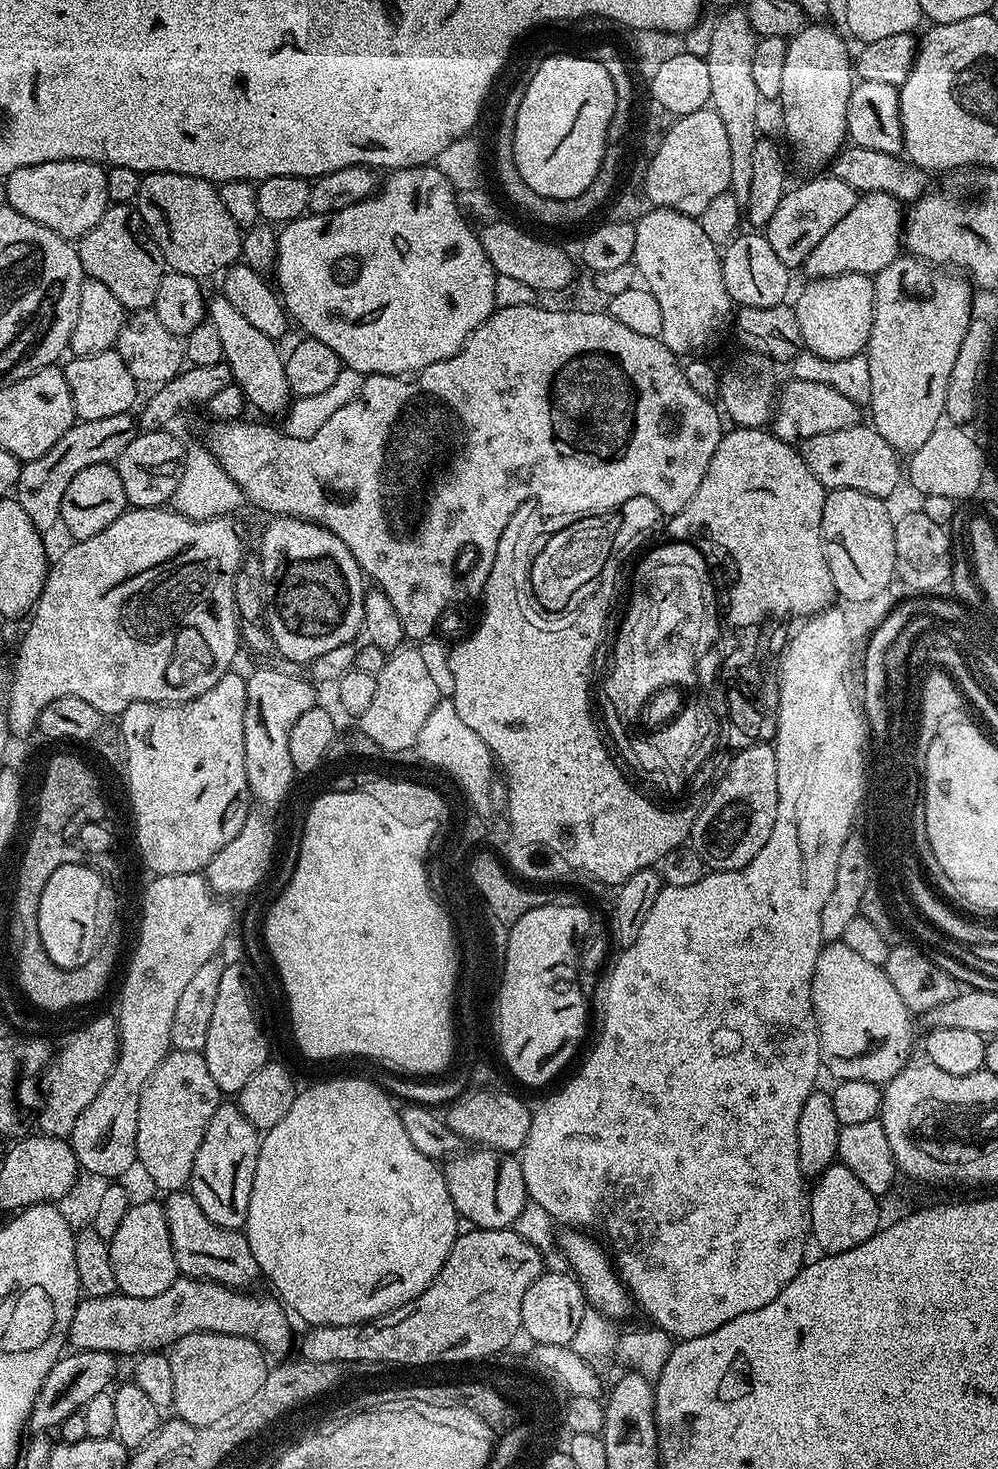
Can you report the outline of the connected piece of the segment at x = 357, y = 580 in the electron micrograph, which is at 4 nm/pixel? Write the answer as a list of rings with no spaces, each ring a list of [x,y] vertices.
[[[277,516],[269,519],[268,529],[264,532],[264,537],[260,540],[260,560],[258,567],[261,576],[264,577],[266,585],[266,627],[268,635],[272,638],[275,651],[281,652],[288,660],[293,660],[296,664],[307,666],[318,658],[318,654],[327,654],[330,650],[343,644],[351,644],[361,635],[364,626],[364,594],[366,591],[366,577],[364,571],[358,566],[354,554],[346,550],[346,544],[338,534],[334,534],[329,528],[323,528],[317,524],[312,524],[309,520],[300,520],[297,516]]]

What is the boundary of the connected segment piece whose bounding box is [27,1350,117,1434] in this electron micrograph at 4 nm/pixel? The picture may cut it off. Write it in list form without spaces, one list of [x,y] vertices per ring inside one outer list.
[[[72,1350],[61,1356],[54,1370],[46,1374],[46,1382],[42,1382],[42,1390],[38,1390],[34,1398],[34,1406],[27,1427],[36,1434],[48,1434],[59,1429],[60,1423],[70,1418],[70,1414],[83,1410],[90,1402],[90,1398],[94,1398],[94,1394],[109,1391],[110,1385],[117,1379],[115,1378],[116,1360],[117,1357],[113,1353],[102,1350],[89,1352]]]

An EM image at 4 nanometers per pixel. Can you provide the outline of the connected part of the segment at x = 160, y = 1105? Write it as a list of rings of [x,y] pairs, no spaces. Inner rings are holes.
[[[169,1051],[148,1079],[138,1102],[136,1158],[164,1194],[189,1187],[198,1146],[202,1146],[206,1126],[210,1126],[210,1118],[214,1118],[221,1103],[218,1082],[210,1075],[203,1052]]]

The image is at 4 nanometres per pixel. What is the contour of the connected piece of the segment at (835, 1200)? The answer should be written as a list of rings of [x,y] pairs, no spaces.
[[[834,1162],[825,1172],[815,1177],[808,1196],[808,1222],[810,1236],[821,1249],[821,1253],[837,1256],[854,1246],[862,1246],[875,1232],[882,1227],[880,1220],[881,1201],[854,1175],[845,1164]]]

